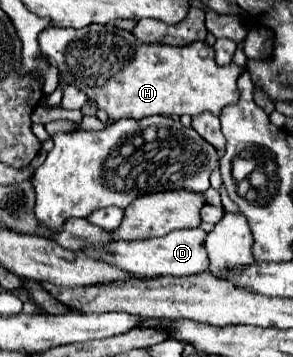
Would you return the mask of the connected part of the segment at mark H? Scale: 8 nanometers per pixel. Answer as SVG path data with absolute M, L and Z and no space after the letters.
M89 24L85 28L59 28L49 26L39 34L41 52L59 68L61 78L87 94L99 110L107 112L109 120L133 118L141 120L145 116L197 116L205 110L219 114L223 106L235 104L239 100L237 78L243 68L229 64L217 66L213 48L207 42L191 42L185 46L167 46L167 44L145 44L133 36L133 32L121 30L113 24Z

